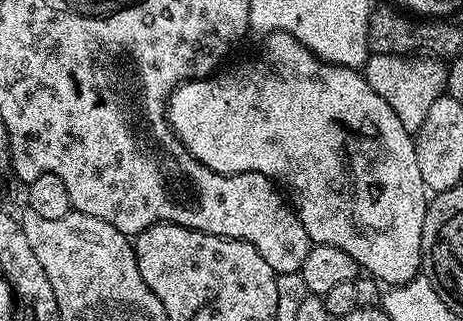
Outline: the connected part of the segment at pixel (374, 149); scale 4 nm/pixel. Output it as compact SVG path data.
M271 31L265 39L266 44L263 45L258 59L250 59L247 63L232 68L231 71L223 70L213 77L182 83L170 94L168 118L175 136L188 148L192 157L199 159L205 167L216 173L239 175L251 171L267 175L269 179L274 180L279 188L284 189L289 202L298 212L298 219L304 225L311 244L323 243L348 253L348 257L355 259L367 276L373 276L382 285L401 285L419 278L422 270L422 230L428 192L424 185L424 177L420 177L420 165L416 165L414 135L408 129L404 129L392 105L384 101L384 97L379 95L373 82L361 70L325 62L312 54L299 39L283 31Z

